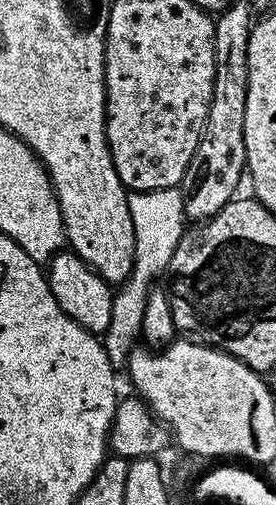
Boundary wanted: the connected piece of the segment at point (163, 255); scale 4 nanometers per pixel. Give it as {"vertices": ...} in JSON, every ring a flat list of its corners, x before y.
{"vertices":[[181,187,165,188,164,190,152,190,151,192,130,192,130,213,132,214,132,226,136,234,136,250,134,251,134,269,130,279,117,285,114,292,114,305,112,306,112,322,108,339,105,341,106,353,115,366,122,366,129,361,132,349,142,335,142,323,144,322,144,310,148,310,148,294,155,287,158,275,165,273,172,262,172,254,176,254,176,246,180,242,183,232,188,227,184,202,182,201]]}

